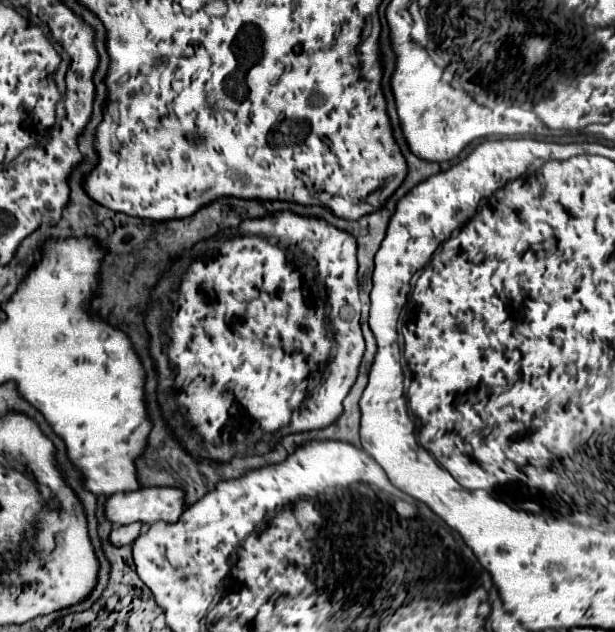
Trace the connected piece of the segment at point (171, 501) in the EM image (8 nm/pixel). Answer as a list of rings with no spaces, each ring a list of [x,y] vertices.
[[[144,487],[112,495],[106,503],[106,515],[114,527],[128,525],[132,521],[174,523],[184,513],[186,497],[176,487]]]

